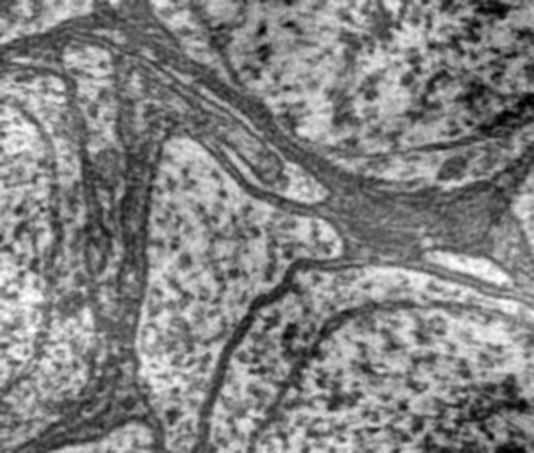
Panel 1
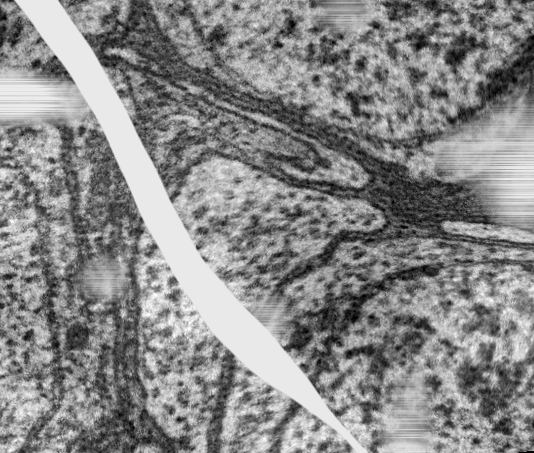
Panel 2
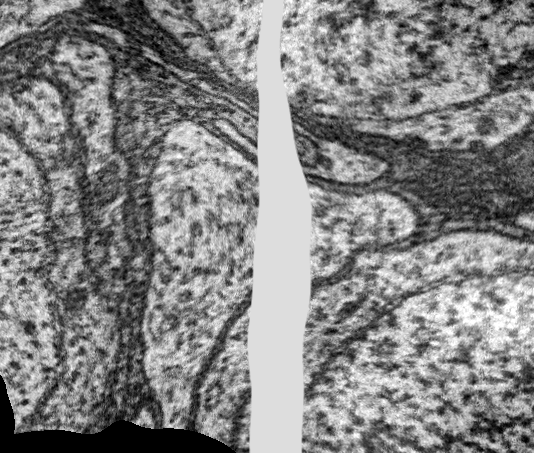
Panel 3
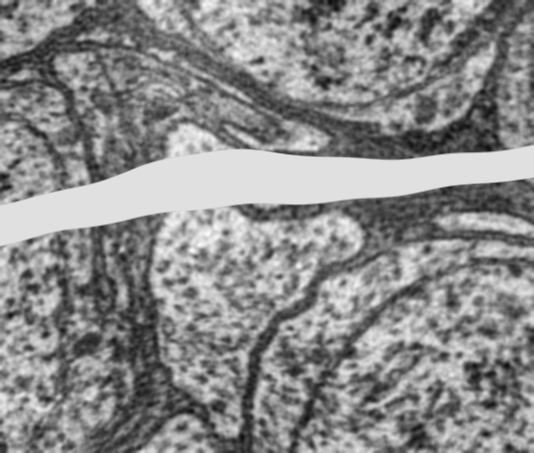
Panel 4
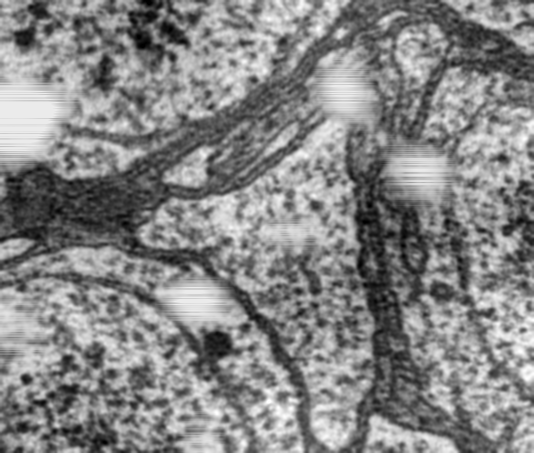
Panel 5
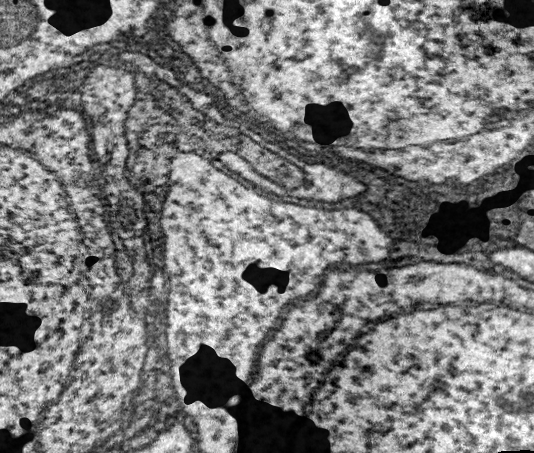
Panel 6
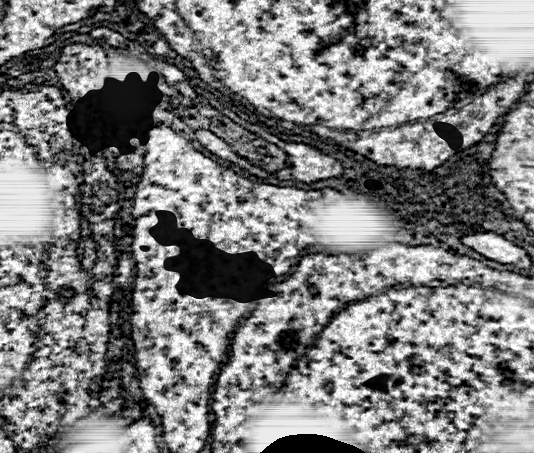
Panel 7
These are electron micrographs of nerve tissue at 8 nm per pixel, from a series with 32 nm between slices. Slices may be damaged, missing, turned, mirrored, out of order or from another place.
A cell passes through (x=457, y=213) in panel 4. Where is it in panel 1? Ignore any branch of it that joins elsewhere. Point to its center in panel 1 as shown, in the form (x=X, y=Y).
(x=471, y=265)

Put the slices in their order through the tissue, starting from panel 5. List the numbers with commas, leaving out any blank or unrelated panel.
5, 7, 6, 3, 1, 4, 2

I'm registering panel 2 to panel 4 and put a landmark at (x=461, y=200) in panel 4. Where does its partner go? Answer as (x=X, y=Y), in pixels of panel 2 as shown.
(x=466, y=214)

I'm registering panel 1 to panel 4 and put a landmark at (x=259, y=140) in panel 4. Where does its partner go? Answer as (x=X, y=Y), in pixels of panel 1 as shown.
(x=258, y=176)

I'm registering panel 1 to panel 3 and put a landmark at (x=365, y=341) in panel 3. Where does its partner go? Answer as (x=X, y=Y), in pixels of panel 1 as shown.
(x=310, y=371)

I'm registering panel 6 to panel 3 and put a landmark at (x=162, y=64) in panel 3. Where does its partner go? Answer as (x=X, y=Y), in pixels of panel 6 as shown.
(x=177, y=87)

